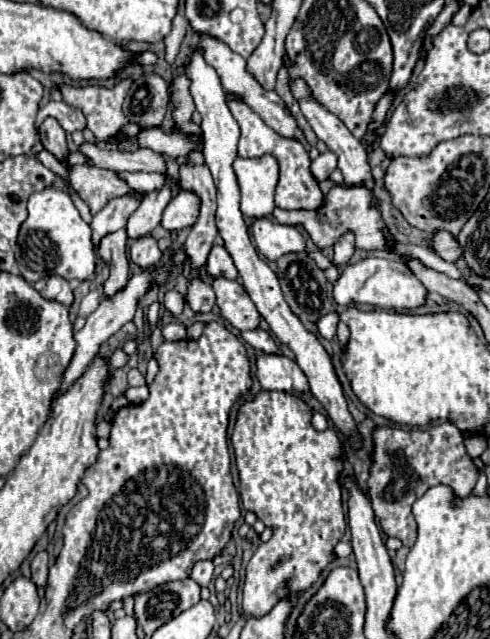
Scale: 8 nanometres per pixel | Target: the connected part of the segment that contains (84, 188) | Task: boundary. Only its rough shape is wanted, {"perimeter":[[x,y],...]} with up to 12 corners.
{"perimeter":[[74,166],[70,186],[92,214],[132,192],[114,172]]}

